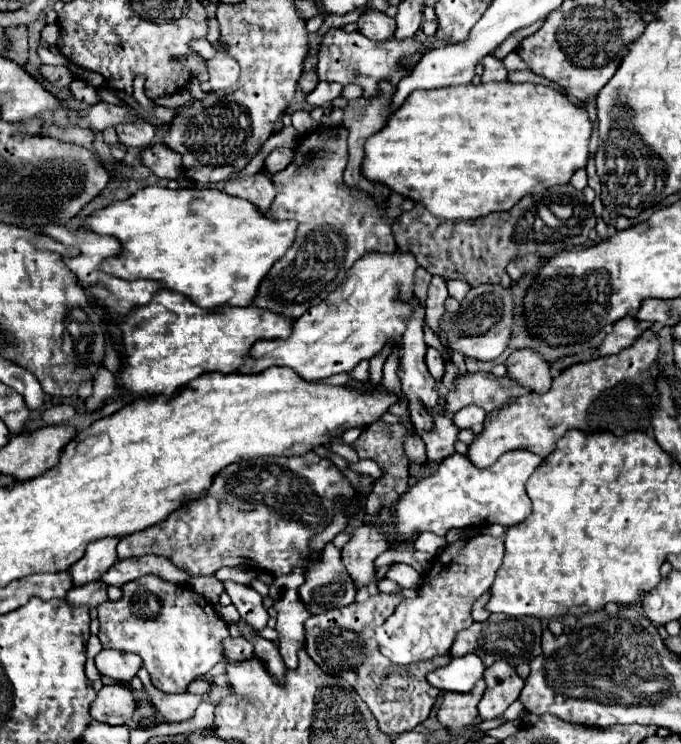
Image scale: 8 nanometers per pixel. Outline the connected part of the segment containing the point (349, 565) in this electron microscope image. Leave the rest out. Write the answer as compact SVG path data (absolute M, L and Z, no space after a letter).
M361 524L343 546L343 564L357 588L363 588L375 576L373 560L389 548L389 534L373 524Z

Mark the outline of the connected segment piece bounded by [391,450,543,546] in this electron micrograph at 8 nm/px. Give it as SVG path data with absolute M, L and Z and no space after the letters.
M511 450L505 452L491 468L475 468L467 456L463 454L453 454L447 460L443 460L437 468L435 474L417 480L409 490L399 498L399 502L393 508L393 534L391 534L391 544L407 544L413 538L417 538L421 532L433 532L439 536L445 536L451 528L467 528L467 526L477 526L481 522L485 524L501 524L501 526L513 526L523 522L531 514L531 504L527 504L527 492L525 492L525 482L527 478L539 468L543 460L527 450Z

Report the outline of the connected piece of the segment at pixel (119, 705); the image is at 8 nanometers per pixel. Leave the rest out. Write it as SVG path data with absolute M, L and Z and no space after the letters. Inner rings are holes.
M125 684L103 686L91 704L91 716L107 724L129 724L135 712L135 698Z

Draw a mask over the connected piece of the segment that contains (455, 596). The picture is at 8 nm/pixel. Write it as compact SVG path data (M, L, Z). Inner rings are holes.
M481 534L467 542L453 542L447 550L433 558L431 570L423 576L419 596L403 600L399 608L377 628L377 642L381 654L393 664L413 664L433 656L449 654L459 630L473 624L473 602L485 594L503 560L503 538Z

